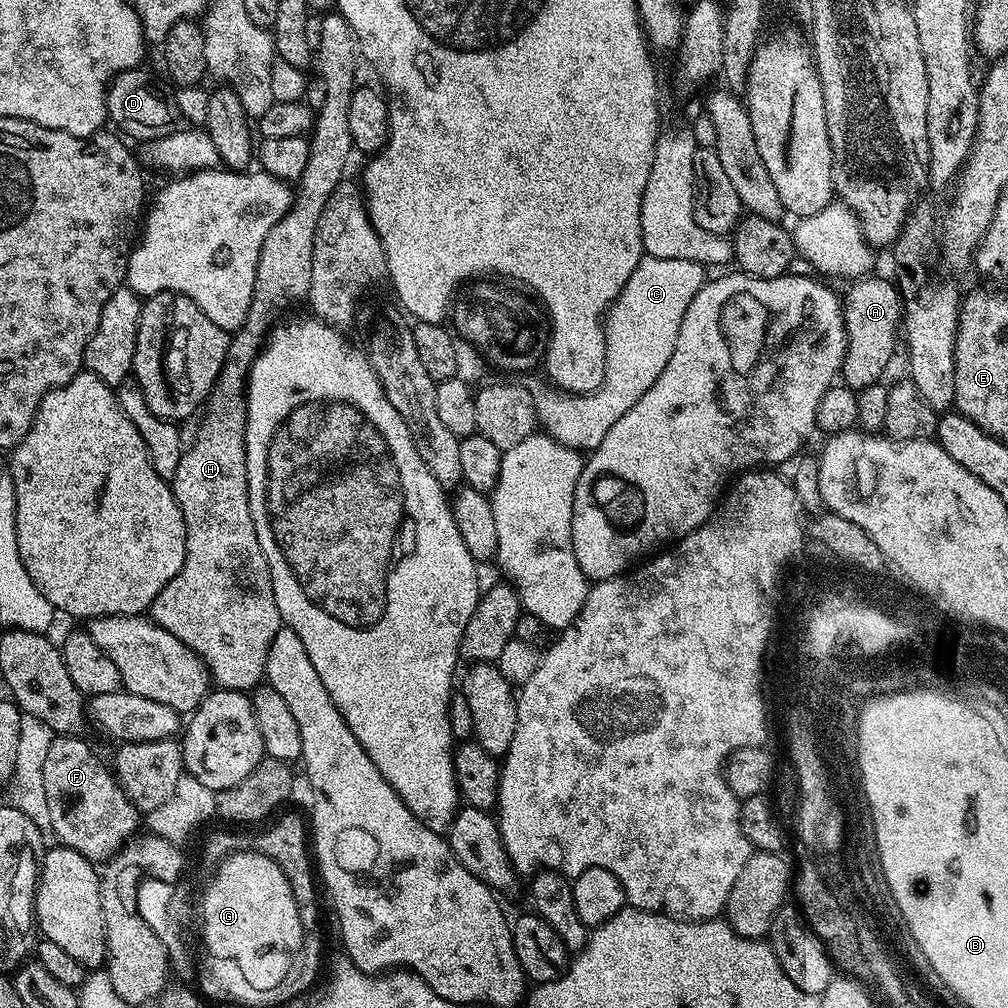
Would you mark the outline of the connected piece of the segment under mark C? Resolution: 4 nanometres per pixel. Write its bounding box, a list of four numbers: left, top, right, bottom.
[533,255,706,450]

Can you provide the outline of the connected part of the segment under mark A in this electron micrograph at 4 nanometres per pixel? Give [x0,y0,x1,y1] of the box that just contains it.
[842,274,902,390]

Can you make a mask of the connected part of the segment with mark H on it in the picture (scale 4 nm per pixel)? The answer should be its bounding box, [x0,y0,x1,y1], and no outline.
[150,10,358,693]

